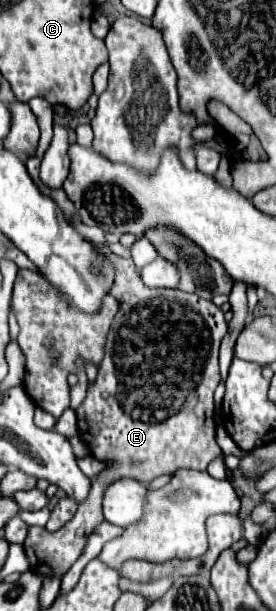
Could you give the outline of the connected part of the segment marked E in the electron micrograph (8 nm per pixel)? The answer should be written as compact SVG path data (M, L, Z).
M95 243L95 247L99 247L103 251L103 255L107 255L107 259L111 259L115 263L115 287L111 287L109 295L113 295L115 299L119 299L119 315L115 315L113 323L111 323L111 331L107 335L107 351L103 355L103 361L99 363L99 373L97 373L97 379L93 383L87 385L87 397L83 399L83 403L77 407L77 429L79 429L79 439L89 447L89 453L91 457L99 459L99 461L105 461L107 467L99 473L99 477L91 483L91 491L87 495L87 499L83 499L83 503L79 503L79 509L77 513L73 515L71 521L67 521L59 531L47 531L45 527L29 527L27 531L27 539L23 543L25 547L25 553L27 553L27 559L31 563L31 571L39 573L39 575L47 575L47 577L63 577L69 567L79 559L83 547L85 547L85 541L87 541L87 535L93 531L95 525L99 525L103 521L103 515L101 515L101 501L103 501L103 493L105 489L115 481L115 479L125 479L125 477L131 477L131 479L139 479L141 483L149 483L151 479L159 477L159 475L167 475L167 473L173 473L177 471L179 467L185 467L185 469L207 469L207 465L221 457L225 459L223 451L219 449L217 441L215 441L215 423L213 423L213 391L215 387L219 385L221 381L221 373L219 373L219 345L221 345L221 339L223 335L227 333L227 321L223 317L223 311L213 303L213 301L207 301L207 299L201 299L193 293L185 293L181 289L151 289L151 287L145 287L143 281L137 277L137 267L133 265L131 259L125 259L125 257L119 257L115 255L107 245L99 245Z

